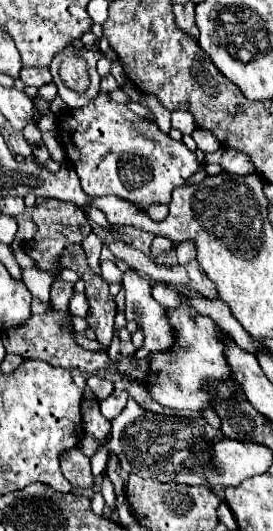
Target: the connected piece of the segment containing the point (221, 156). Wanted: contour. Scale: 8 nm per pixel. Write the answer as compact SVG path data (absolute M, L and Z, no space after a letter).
M221 147L211 155L205 155L205 163L217 163L223 167L223 171L233 173L233 175L247 175L247 173L255 173L255 167L251 163L251 159L235 149L229 147Z

